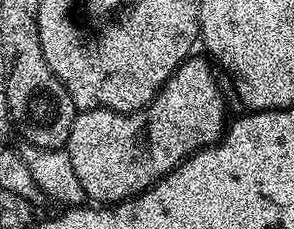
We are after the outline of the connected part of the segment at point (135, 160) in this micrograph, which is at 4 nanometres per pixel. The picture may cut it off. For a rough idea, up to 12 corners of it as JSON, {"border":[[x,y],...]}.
{"border":[[187,58],[143,111],[80,111],[85,196],[141,195],[221,142],[224,95]]}

